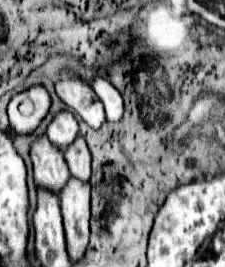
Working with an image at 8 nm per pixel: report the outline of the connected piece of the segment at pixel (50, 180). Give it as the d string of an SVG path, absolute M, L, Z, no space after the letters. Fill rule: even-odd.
M40 132L32 144L30 156L32 156L32 164L34 164L36 186L60 196L62 188L70 180L70 172L68 172L62 152L56 150L56 146L52 146L52 142L48 142L44 132Z

